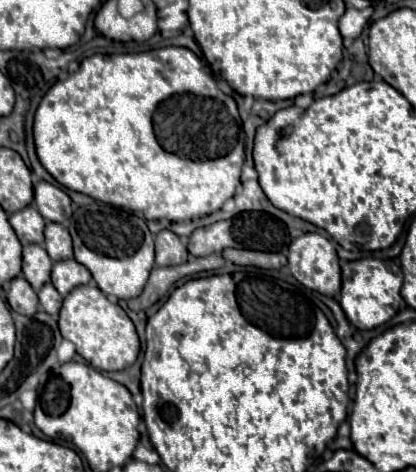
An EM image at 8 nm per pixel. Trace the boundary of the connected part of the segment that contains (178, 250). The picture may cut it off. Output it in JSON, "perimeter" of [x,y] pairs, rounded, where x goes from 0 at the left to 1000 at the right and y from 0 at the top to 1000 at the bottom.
{"perimeter":[[[387,489],[373,502],[373,553],[382,566],[392,561],[430,561],[454,549],[454,536],[435,506],[416,489]]]}

